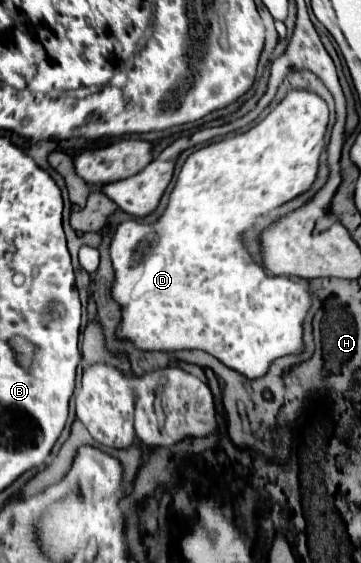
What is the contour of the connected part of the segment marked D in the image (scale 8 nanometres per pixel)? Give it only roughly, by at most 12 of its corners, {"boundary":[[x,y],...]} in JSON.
{"boundary":[[290,90],[188,153],[110,242],[120,342],[254,380],[312,294],[246,250],[306,194],[328,104]]}

